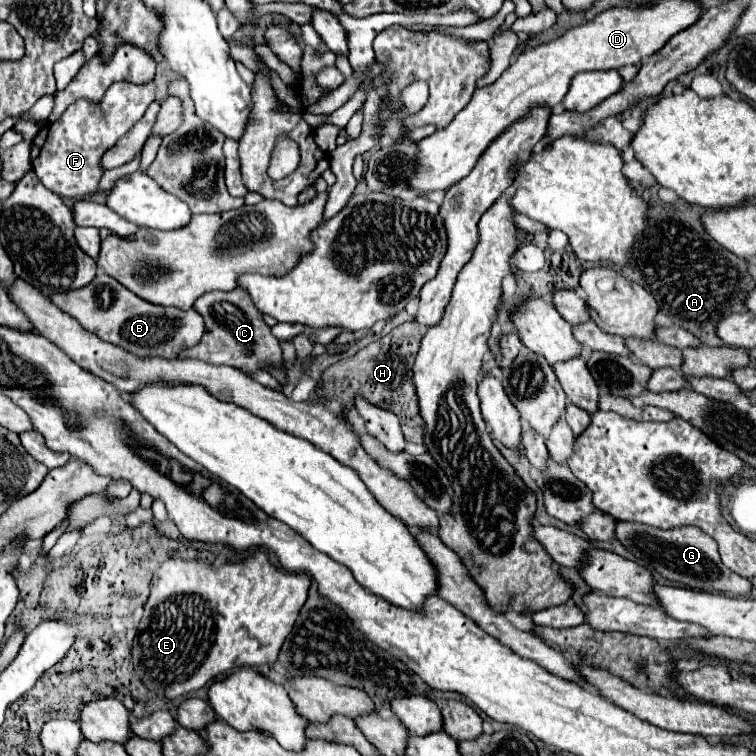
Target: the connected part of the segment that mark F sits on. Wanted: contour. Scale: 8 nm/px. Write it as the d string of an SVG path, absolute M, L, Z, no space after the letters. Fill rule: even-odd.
M113 84L101 104L87 104L87 100L75 102L59 120L47 124L31 142L31 166L41 180L41 184L67 198L79 198L91 194L101 176L103 168L99 168L99 160L107 148L115 146L115 142L131 130L135 122L141 120L147 106L153 102L155 84Z

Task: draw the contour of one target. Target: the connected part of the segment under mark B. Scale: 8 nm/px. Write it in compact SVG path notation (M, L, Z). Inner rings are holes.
M99 272L87 288L61 292L49 298L55 306L71 314L79 324L83 324L83 328L91 330L101 340L117 344L137 356L161 356L169 360L177 358L181 350L199 344L205 330L203 318L193 308L183 312L177 308L159 308L155 304L147 304L103 272Z

